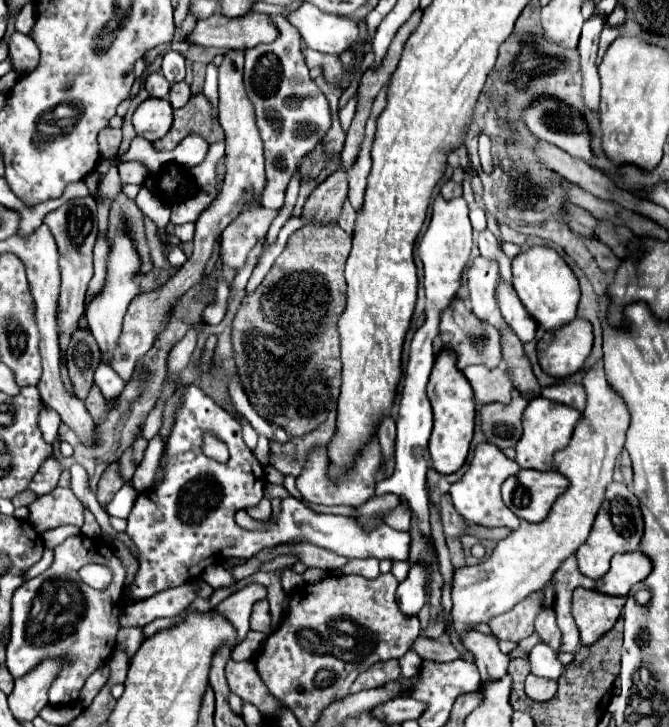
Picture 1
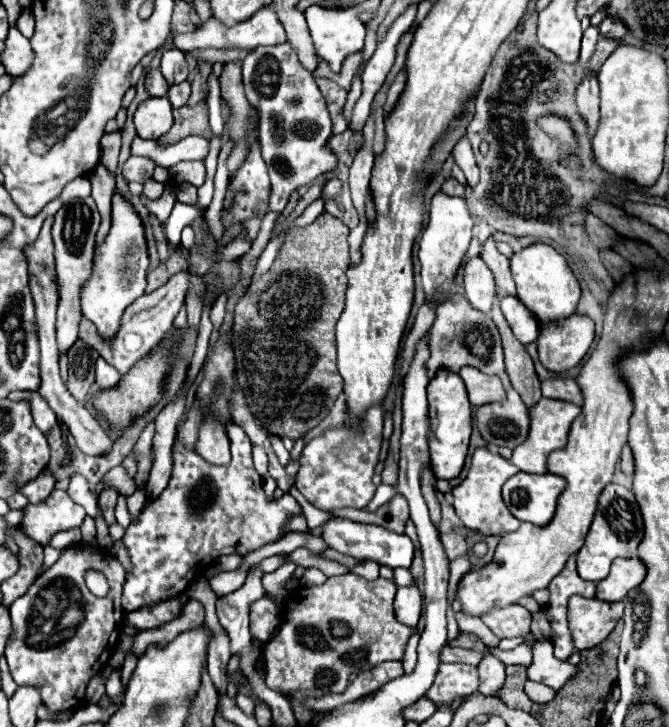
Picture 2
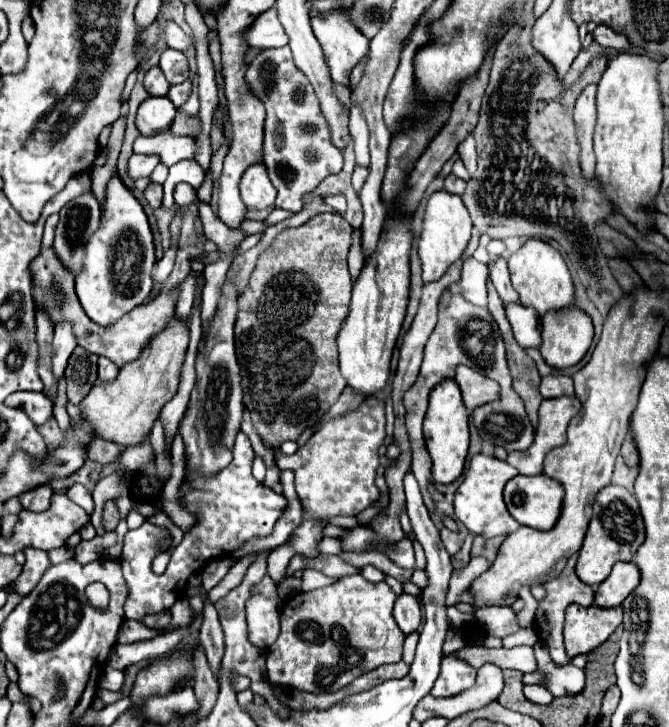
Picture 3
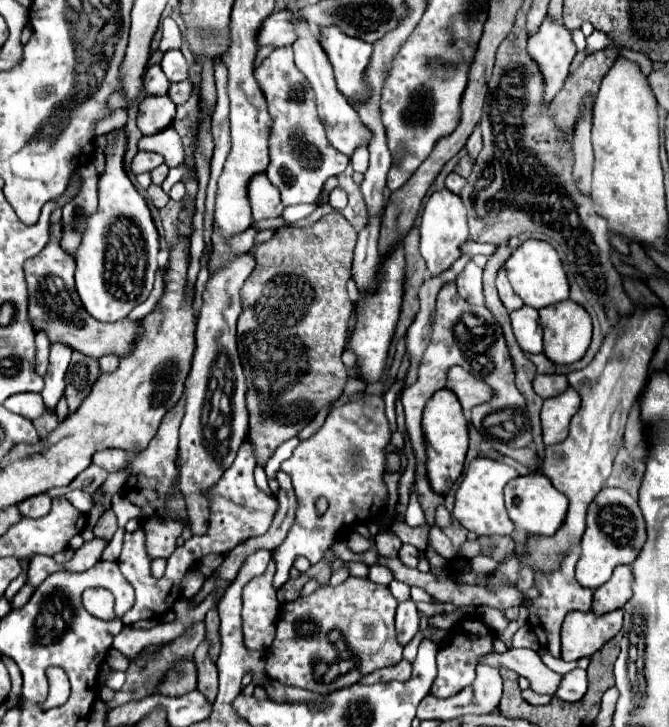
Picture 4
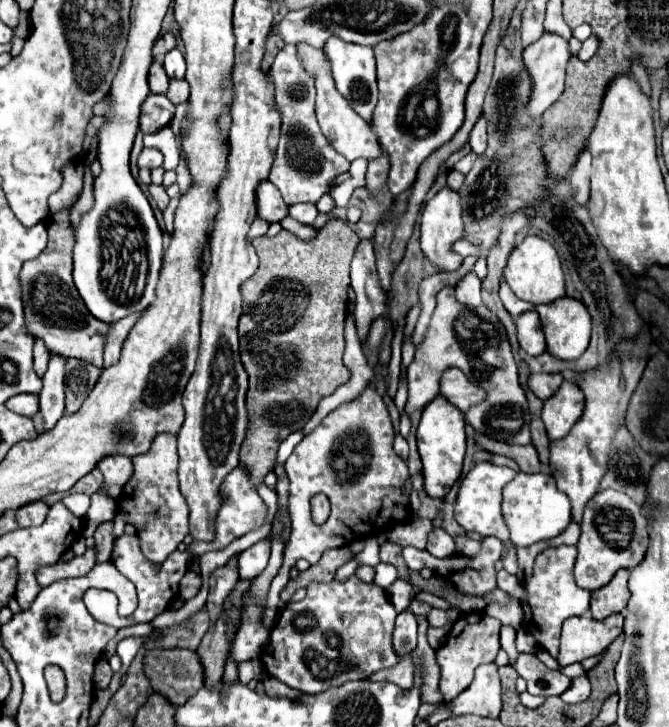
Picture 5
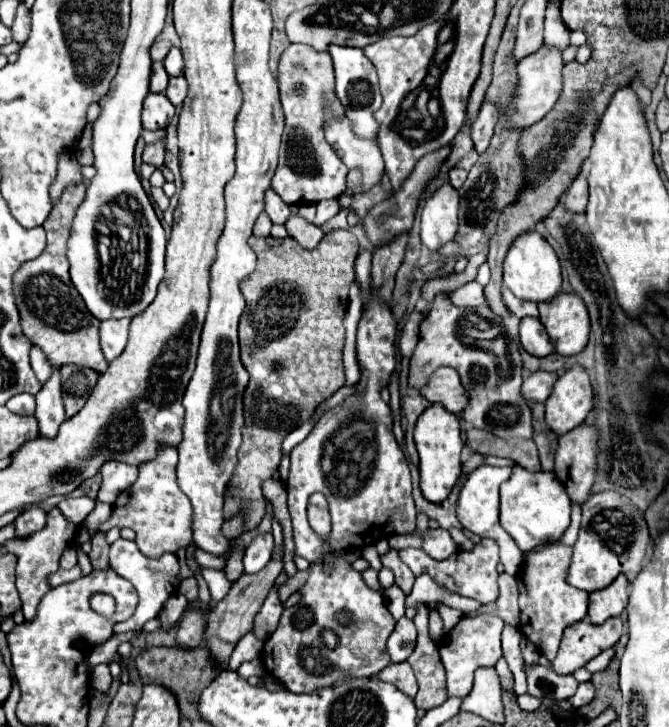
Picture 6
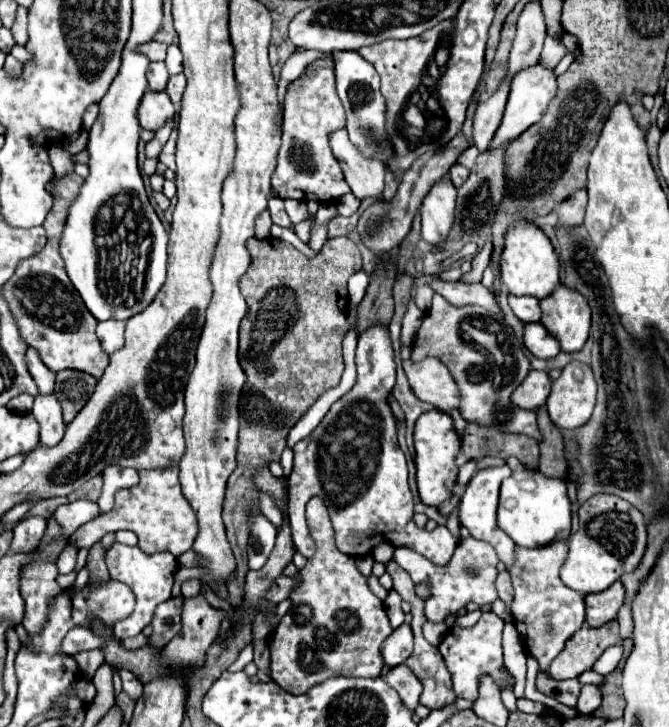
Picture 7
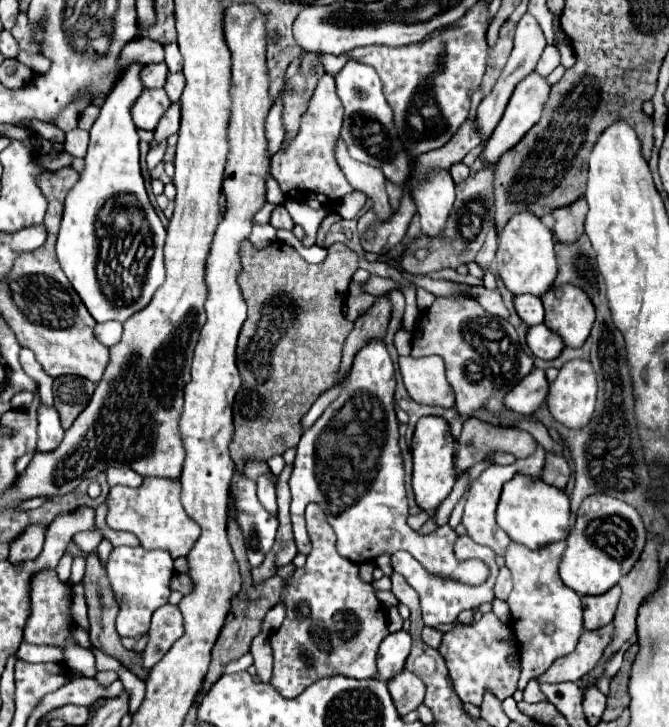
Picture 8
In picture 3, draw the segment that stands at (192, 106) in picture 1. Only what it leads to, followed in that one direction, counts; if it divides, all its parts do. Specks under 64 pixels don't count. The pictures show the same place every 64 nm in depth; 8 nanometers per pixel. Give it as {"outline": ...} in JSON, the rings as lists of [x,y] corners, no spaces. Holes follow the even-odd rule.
{"outline":[[[176,112],[176,120],[170,128],[174,136],[198,136],[200,134],[200,118],[198,116],[188,116],[184,112]]]}

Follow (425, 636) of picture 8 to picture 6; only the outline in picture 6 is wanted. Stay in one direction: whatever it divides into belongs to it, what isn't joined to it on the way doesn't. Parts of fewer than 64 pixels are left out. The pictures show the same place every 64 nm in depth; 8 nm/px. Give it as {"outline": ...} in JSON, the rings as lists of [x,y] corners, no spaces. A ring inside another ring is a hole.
{"outline":[[[430,610],[430,638],[438,642],[442,638],[442,618],[438,610]]]}

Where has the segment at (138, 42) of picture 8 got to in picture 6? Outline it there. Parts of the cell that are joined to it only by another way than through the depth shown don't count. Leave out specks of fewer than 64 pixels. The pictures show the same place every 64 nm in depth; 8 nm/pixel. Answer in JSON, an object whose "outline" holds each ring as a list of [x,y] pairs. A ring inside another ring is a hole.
{"outline":[[[156,40],[154,44],[152,44],[152,48],[150,48],[150,56],[152,56],[152,60],[164,60],[166,58],[166,54],[168,54],[168,50],[170,50],[170,40]]]}

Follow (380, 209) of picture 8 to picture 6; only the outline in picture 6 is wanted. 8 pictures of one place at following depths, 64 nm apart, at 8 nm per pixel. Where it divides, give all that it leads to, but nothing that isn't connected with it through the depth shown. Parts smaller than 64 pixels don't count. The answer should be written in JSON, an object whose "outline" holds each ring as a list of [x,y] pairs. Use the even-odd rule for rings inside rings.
{"outline":[[[348,114],[340,118],[326,118],[324,134],[328,144],[336,150],[336,154],[344,160],[348,168],[362,168],[364,178],[354,192],[368,190],[380,182],[380,176],[384,174],[384,160],[380,148],[374,140],[360,140],[356,138],[356,134],[352,134],[352,122],[348,122]]]}

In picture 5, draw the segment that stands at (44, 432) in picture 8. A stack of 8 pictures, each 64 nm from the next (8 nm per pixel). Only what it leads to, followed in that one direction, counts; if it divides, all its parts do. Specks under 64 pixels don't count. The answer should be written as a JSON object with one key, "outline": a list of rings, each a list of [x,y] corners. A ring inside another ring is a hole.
{"outline":[[[60,354],[50,356],[50,366],[42,376],[44,388],[40,396],[40,412],[44,416],[46,430],[52,430],[54,424],[64,416],[64,374],[66,374],[66,358]]]}

